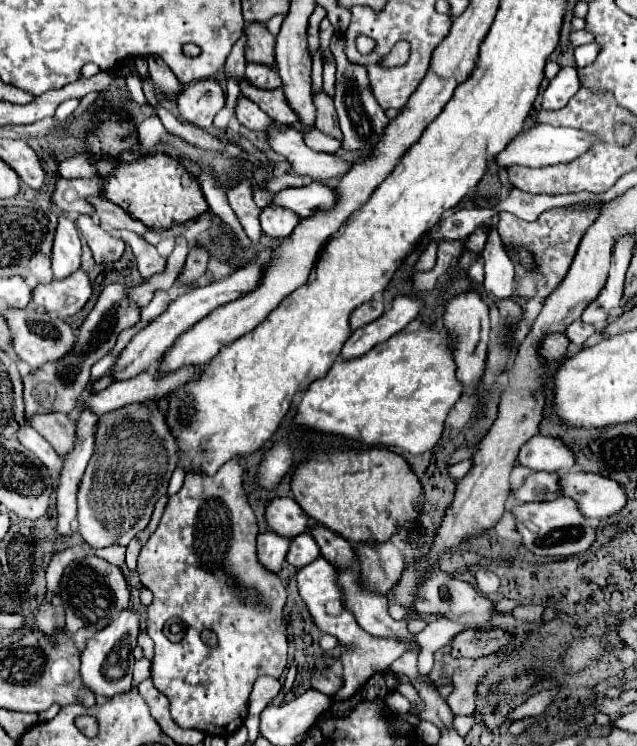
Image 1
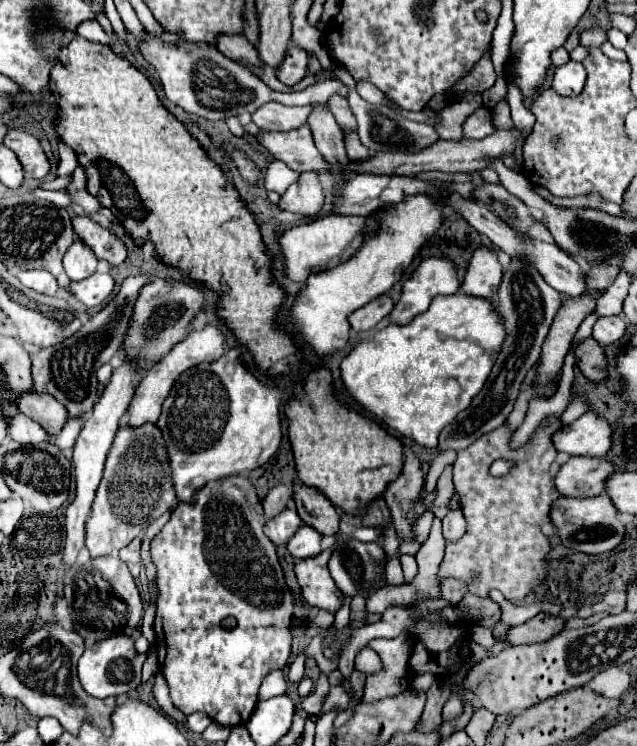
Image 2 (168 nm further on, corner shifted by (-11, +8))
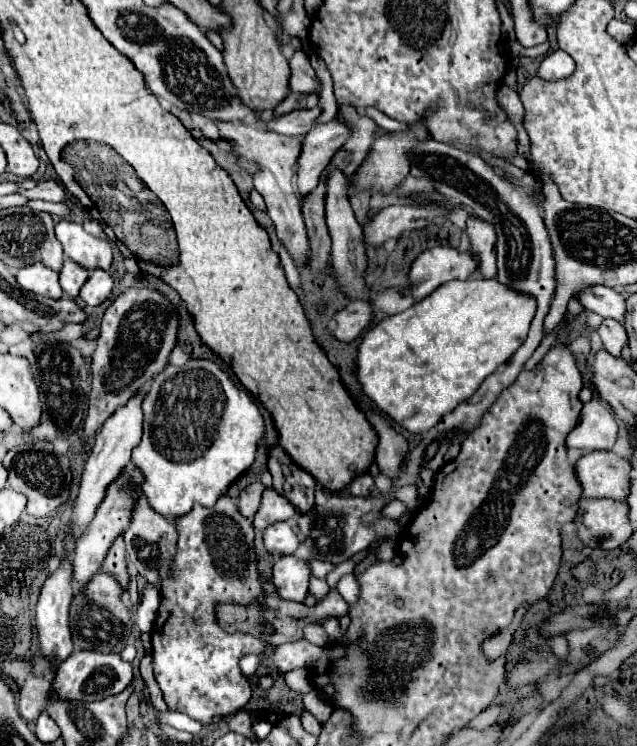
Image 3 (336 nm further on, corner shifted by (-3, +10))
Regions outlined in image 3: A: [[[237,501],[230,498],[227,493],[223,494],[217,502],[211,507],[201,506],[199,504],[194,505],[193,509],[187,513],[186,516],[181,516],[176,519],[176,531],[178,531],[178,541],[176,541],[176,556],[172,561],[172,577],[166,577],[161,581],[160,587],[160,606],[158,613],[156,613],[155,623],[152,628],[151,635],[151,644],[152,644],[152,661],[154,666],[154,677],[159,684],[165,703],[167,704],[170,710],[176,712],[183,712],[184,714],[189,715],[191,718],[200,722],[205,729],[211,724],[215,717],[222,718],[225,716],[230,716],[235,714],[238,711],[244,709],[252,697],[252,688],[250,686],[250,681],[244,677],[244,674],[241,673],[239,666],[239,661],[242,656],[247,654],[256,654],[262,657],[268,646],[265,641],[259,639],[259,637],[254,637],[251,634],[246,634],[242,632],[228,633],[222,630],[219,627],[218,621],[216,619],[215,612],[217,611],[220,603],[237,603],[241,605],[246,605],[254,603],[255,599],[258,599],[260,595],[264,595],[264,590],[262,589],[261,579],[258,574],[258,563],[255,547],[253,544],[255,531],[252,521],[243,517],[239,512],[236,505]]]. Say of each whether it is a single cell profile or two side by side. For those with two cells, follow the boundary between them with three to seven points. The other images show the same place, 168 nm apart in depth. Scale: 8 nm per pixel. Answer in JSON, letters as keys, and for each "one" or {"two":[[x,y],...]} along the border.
{"A":"one"}

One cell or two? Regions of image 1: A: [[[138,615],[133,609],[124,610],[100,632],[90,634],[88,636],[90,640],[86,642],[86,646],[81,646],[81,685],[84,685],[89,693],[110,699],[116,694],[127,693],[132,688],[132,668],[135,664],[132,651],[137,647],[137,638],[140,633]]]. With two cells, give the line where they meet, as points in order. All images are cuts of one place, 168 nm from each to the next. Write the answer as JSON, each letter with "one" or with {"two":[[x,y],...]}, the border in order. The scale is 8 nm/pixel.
{"A":"one"}

